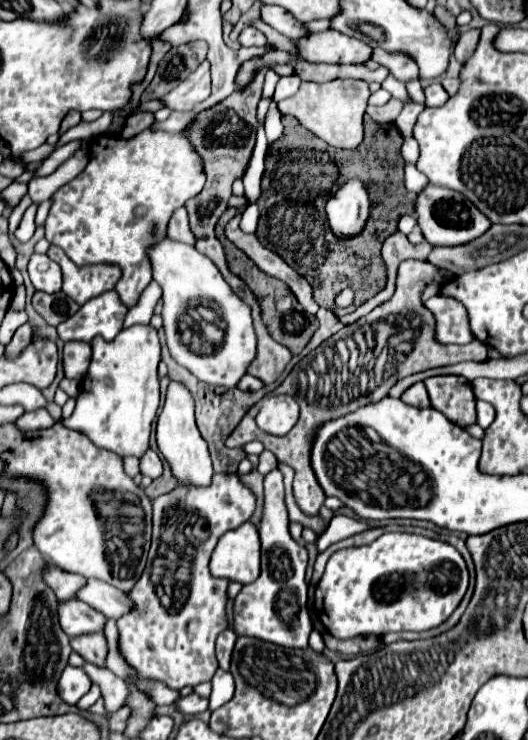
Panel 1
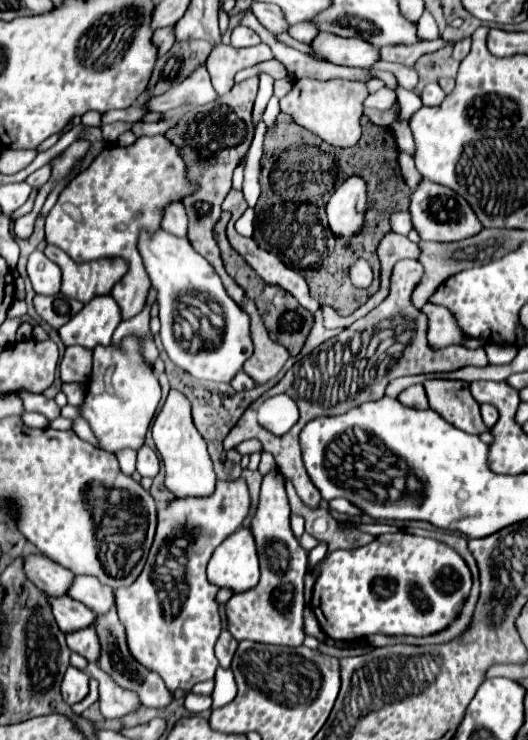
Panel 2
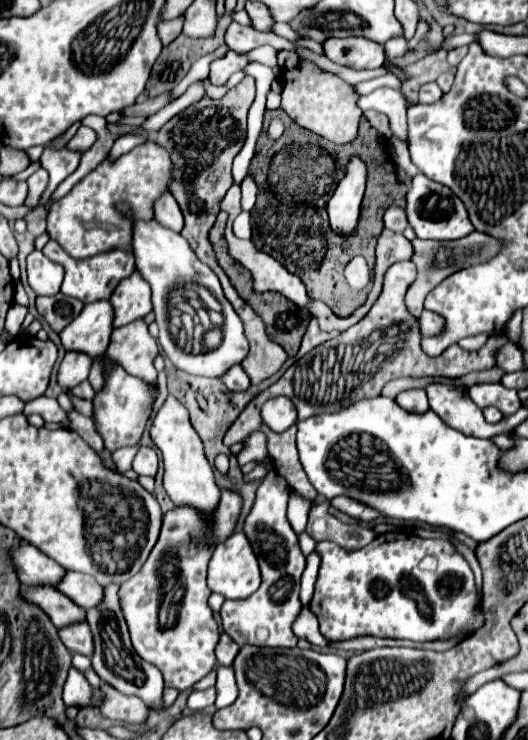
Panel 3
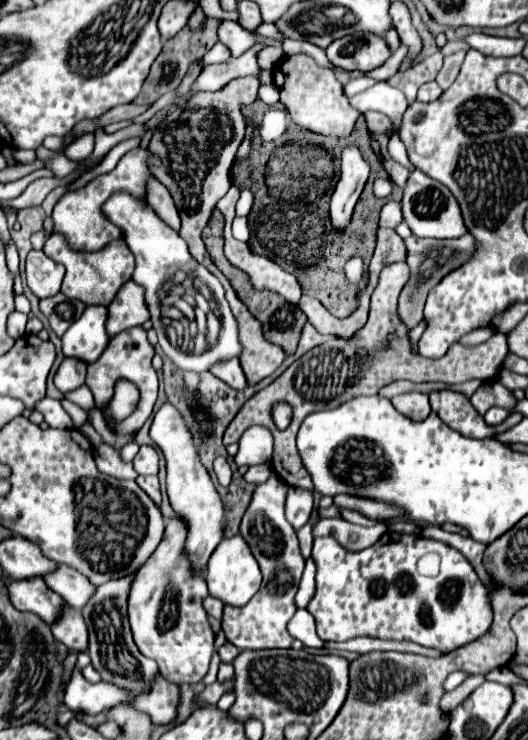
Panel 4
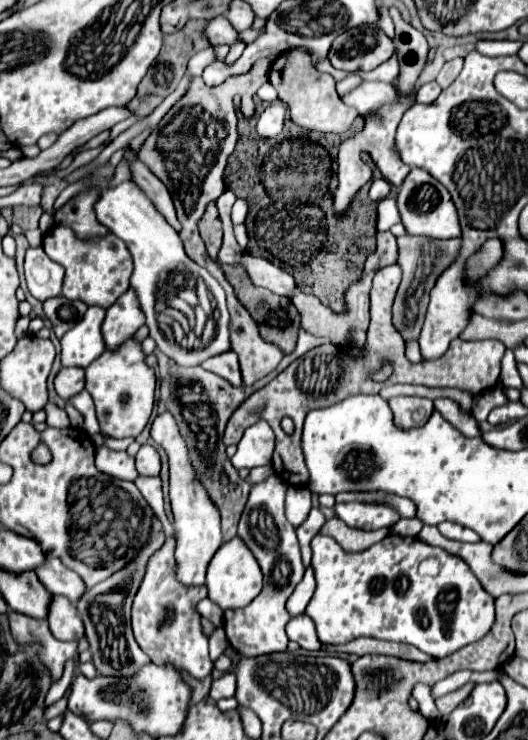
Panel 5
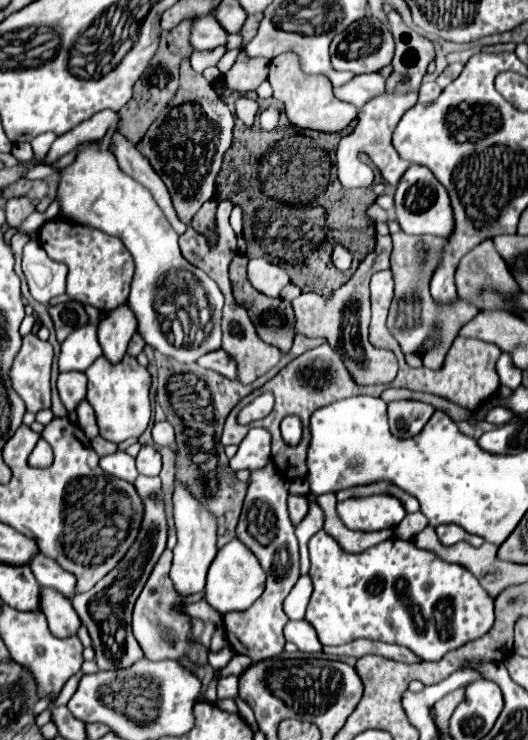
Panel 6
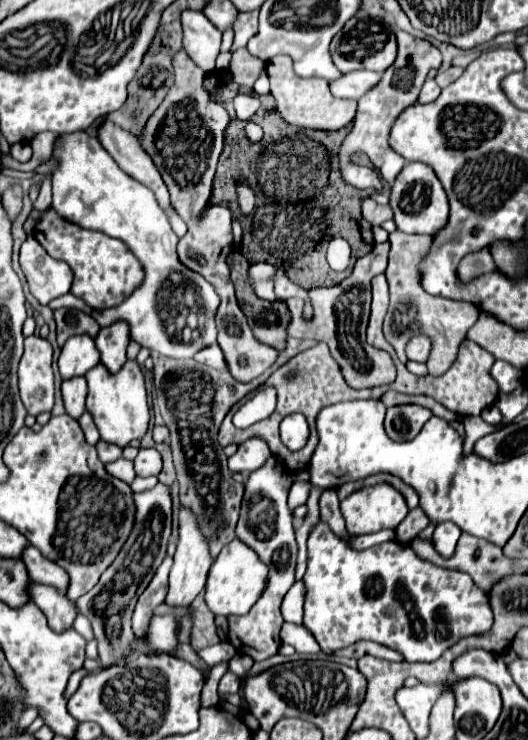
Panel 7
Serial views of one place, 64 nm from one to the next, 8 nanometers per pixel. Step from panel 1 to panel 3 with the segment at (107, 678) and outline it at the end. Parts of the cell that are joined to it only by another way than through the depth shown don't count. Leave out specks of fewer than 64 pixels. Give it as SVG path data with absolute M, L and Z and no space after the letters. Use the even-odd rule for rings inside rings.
M102 684L100 690L104 696L100 702L100 710L106 718L126 720L126 722L134 722L134 724L140 724L146 720L148 708L140 698L124 696L122 692L116 692L116 688L112 688L110 684Z

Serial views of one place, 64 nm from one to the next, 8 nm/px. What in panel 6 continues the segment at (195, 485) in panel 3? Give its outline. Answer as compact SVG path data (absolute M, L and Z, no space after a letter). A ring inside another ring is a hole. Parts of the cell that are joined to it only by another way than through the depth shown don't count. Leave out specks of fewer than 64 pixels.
M160 420L154 422L152 426L152 438L158 446L166 446L176 454L176 432L172 428L172 424L168 424L168 420ZM178 478L174 480L172 502L174 502L174 524L176 524L178 542L174 546L174 564L170 570L170 578L174 582L174 588L182 596L188 596L188 594L204 590L208 566L212 564L212 560L218 552L216 516L212 516L212 512L208 512L208 508L204 508L204 504L200 504L196 500L196 496L192 496L192 492L188 492L188 486Z

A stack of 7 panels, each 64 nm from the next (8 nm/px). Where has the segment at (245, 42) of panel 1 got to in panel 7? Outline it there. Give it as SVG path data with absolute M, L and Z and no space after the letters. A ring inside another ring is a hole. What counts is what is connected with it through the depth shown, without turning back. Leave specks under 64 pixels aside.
M186 10L182 14L184 50L206 72L214 70L214 62L220 52L222 32L202 14Z

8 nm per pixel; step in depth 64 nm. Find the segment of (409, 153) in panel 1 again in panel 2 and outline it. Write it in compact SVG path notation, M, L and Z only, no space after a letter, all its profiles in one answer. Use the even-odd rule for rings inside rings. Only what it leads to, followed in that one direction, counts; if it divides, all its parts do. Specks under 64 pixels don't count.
M394 120L394 124L392 124L390 128L394 130L394 136L396 136L396 142L398 142L400 150L406 152L406 154L410 154L410 156L414 156L414 152L416 152L416 144L414 144L414 138L412 138L412 132L410 132L408 124Z

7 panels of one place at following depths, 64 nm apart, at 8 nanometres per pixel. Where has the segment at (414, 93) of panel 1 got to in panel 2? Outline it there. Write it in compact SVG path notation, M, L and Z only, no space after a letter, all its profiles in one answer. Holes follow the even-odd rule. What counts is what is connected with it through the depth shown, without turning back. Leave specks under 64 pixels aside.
M378 61L373 65L373 68L392 72L396 76L399 85L405 89L414 89L419 80L415 70L402 66L402 64Z

